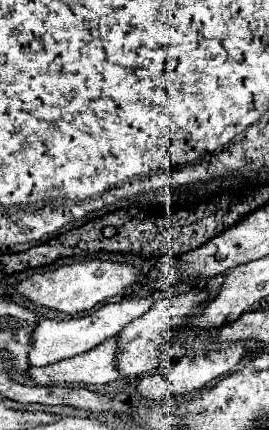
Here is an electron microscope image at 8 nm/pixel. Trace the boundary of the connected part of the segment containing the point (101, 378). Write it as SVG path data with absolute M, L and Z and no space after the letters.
M112 336L112 340L106 340L104 344L92 348L90 352L84 352L80 356L68 358L68 360L60 360L52 366L42 366L42 368L30 368L30 378L36 384L84 384L84 386L102 386L108 382L114 382L120 378L118 368L114 366L116 362L116 344L118 344L118 336Z

